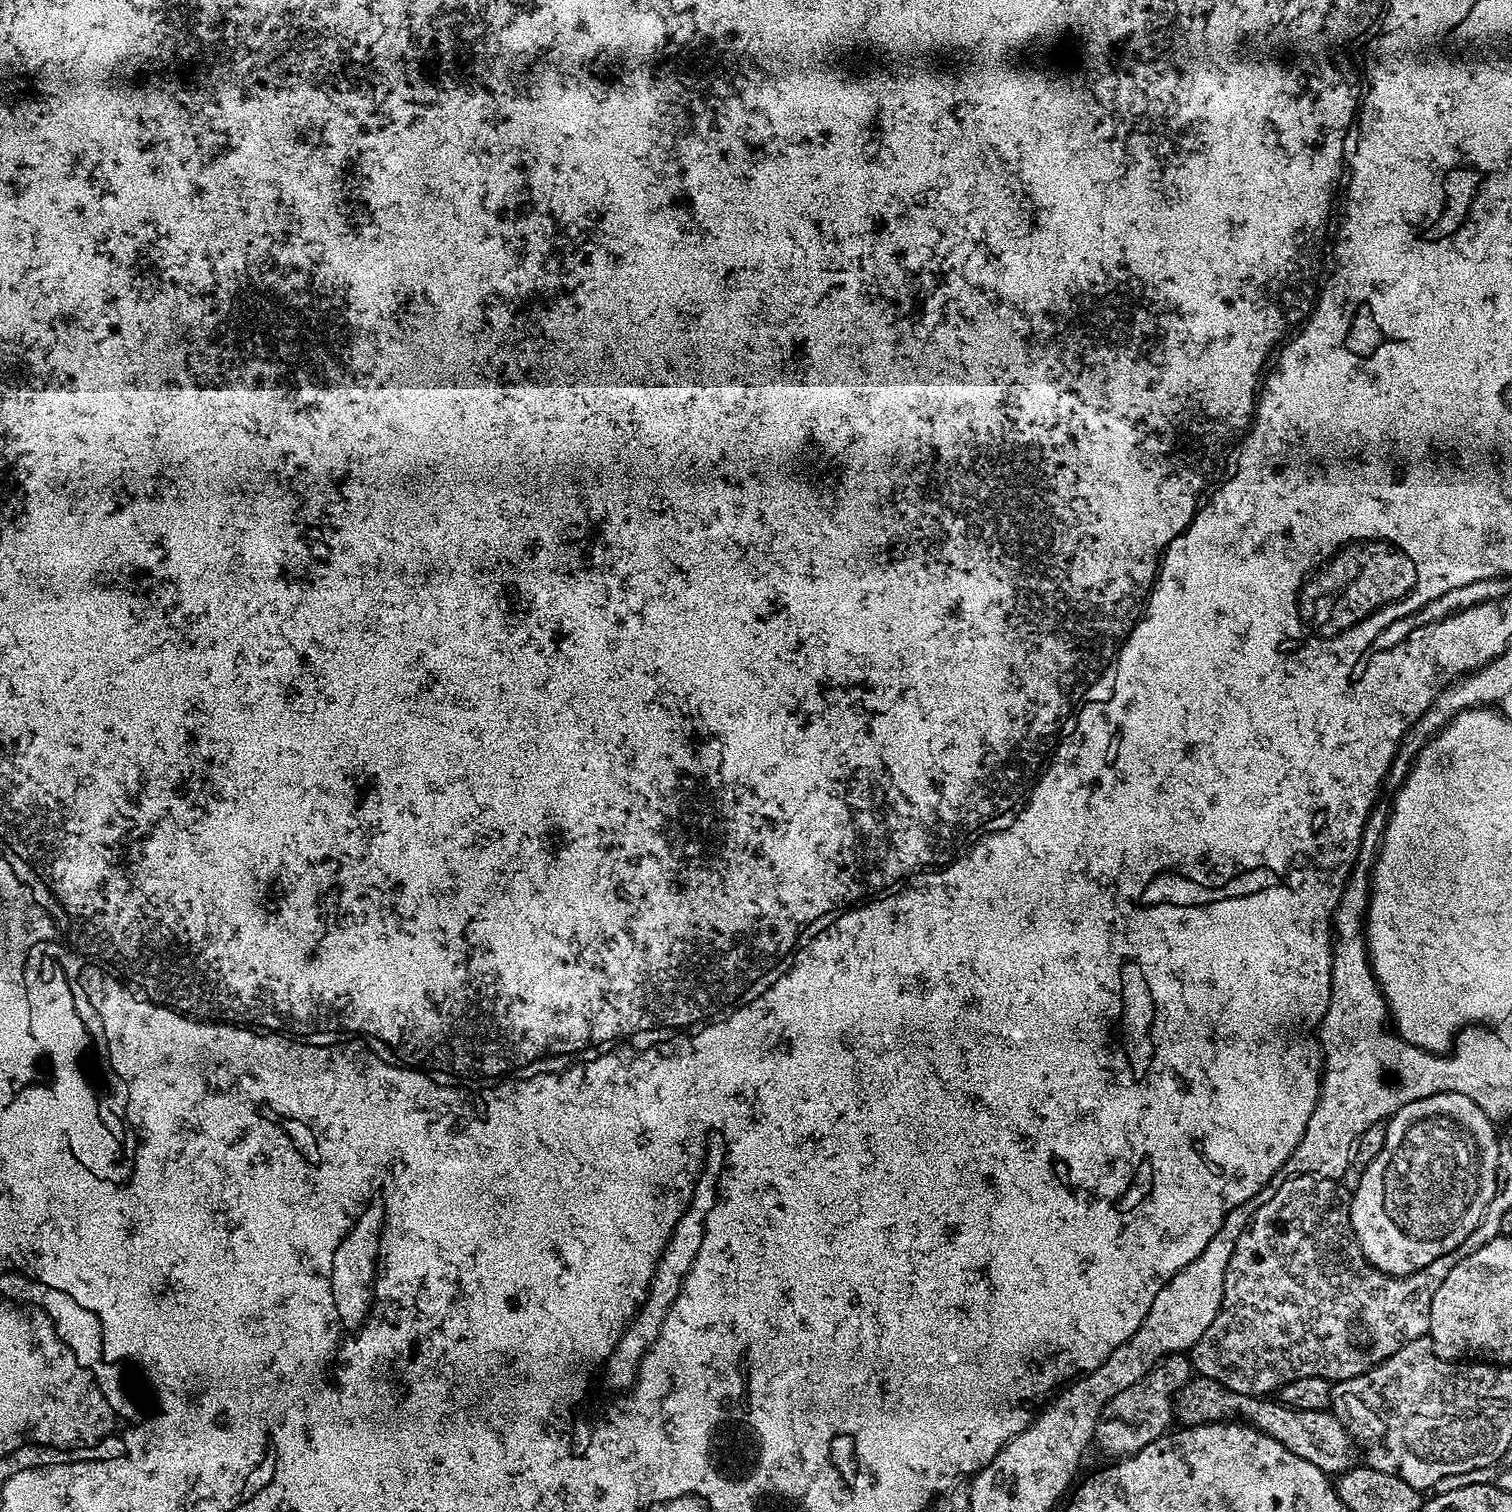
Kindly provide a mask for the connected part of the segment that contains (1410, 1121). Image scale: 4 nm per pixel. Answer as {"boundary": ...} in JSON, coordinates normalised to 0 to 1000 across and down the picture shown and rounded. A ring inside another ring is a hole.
{"boundary":[[[961,722],[948,724],[940,728],[933,729],[930,731],[925,733],[917,741],[917,753],[915,753],[914,761],[911,761],[909,769],[904,770],[902,772],[902,776],[896,781],[897,789],[896,788],[894,789],[892,798],[892,806],[894,811],[894,817],[896,817],[901,829],[912,841],[915,841],[917,844],[932,844],[935,843],[938,840],[946,837],[946,835],[948,835],[948,832],[954,832],[954,829],[961,828],[979,810],[979,807],[981,806],[982,800],[985,798],[985,792],[988,792],[991,785],[989,774],[992,771],[993,755],[989,752],[989,745],[990,746],[990,744],[987,739],[983,738],[977,730],[972,729],[972,726],[970,726],[967,724],[962,724]]]}

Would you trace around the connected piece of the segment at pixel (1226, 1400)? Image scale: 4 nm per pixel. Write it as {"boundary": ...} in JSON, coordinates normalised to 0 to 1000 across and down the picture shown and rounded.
{"boundary":[[[792,909],[783,915],[776,924],[776,937],[781,942],[789,944],[793,942],[808,942],[810,940],[822,940],[827,942],[835,948],[843,951],[843,954],[848,954],[853,962],[858,962],[858,964],[864,964],[864,967],[869,967],[875,974],[887,975],[895,970],[895,956],[889,946],[886,938],[880,933],[858,933],[852,929],[847,929],[844,925],[834,925],[819,922],[808,914],[803,914],[800,911]]]}

